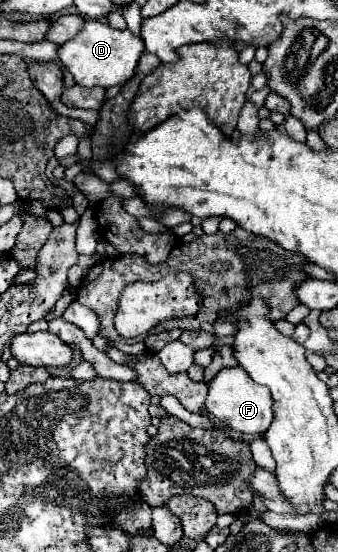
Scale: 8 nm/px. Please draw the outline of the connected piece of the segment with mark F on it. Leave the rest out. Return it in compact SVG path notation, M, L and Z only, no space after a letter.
M240 366L236 368L224 368L218 372L218 376L208 384L208 398L206 398L206 410L214 414L218 420L222 420L232 430L238 430L242 434L262 436L274 418L274 400L266 386L256 384L246 370Z

